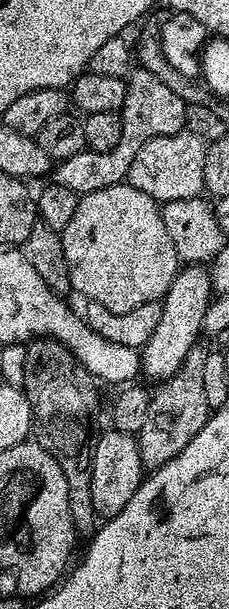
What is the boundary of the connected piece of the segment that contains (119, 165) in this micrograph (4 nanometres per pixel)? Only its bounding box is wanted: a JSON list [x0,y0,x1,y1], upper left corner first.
[51,66,186,197]

